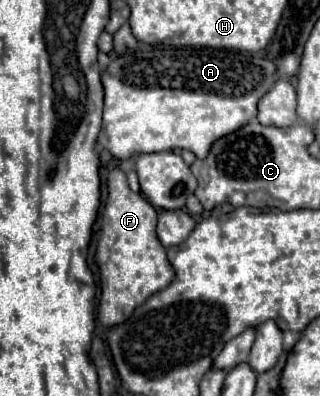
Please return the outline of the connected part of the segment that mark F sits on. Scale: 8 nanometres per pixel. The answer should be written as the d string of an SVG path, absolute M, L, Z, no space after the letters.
M113 169L107 179L107 201L101 215L101 233L95 251L95 263L101 277L99 321L105 327L117 325L131 317L135 307L145 303L147 297L165 289L173 279L173 267L167 261L165 247L159 243L155 225L157 211L143 199L141 193L133 193L127 185L127 175L121 169Z

